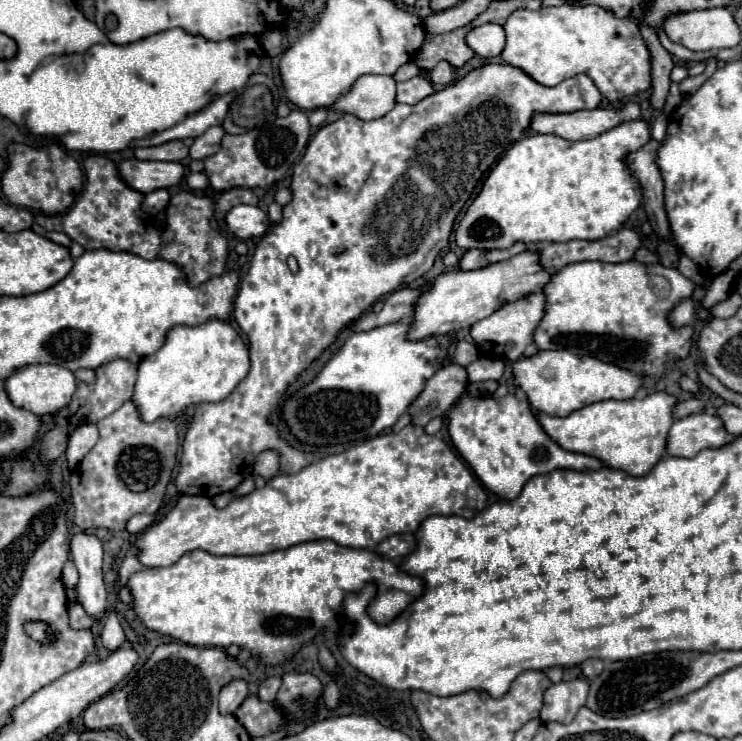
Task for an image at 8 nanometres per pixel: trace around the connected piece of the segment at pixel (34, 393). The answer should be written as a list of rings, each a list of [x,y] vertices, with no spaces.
[[[30,365],[26,369],[16,371],[14,375],[10,375],[6,381],[6,393],[10,397],[10,401],[16,407],[28,409],[40,417],[44,415],[56,415],[60,409],[68,407],[72,401],[72,395],[76,393],[76,377],[70,369],[64,369],[60,365]]]

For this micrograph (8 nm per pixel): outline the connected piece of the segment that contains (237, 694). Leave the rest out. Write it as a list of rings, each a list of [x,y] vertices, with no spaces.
[[[244,679],[230,681],[222,691],[220,691],[220,713],[234,713],[242,701],[248,695],[248,687]]]

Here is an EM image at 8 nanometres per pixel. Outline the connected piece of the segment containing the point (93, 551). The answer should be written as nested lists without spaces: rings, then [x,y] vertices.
[[[78,531],[78,533],[74,533],[74,537],[70,541],[70,553],[72,553],[72,561],[80,573],[80,581],[76,583],[78,603],[86,609],[88,615],[100,619],[106,611],[106,587],[104,587],[104,577],[102,577],[102,541],[96,535]]]

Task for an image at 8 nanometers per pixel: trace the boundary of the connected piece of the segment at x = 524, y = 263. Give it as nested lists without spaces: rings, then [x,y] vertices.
[[[524,251],[508,261],[488,265],[484,269],[452,269],[436,277],[432,289],[424,293],[416,305],[408,339],[456,333],[458,329],[472,327],[476,321],[492,315],[496,309],[500,309],[500,305],[520,301],[520,297],[528,297],[528,293],[542,293],[544,285],[548,285],[548,277],[552,277],[554,271],[540,269],[540,265],[536,265],[536,253],[538,251]]]

